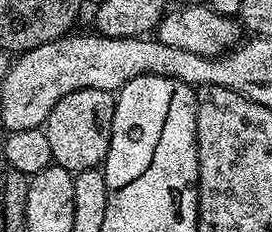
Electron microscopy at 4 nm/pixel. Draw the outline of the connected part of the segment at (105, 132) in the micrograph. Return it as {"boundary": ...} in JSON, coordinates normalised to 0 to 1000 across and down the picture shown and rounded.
{"boundary":[[[290,384],[246,401],[188,470],[180,517],[158,534],[173,608],[188,608],[195,698],[213,720],[272,746],[368,724],[393,677],[415,534],[419,397],[379,384]]]}

